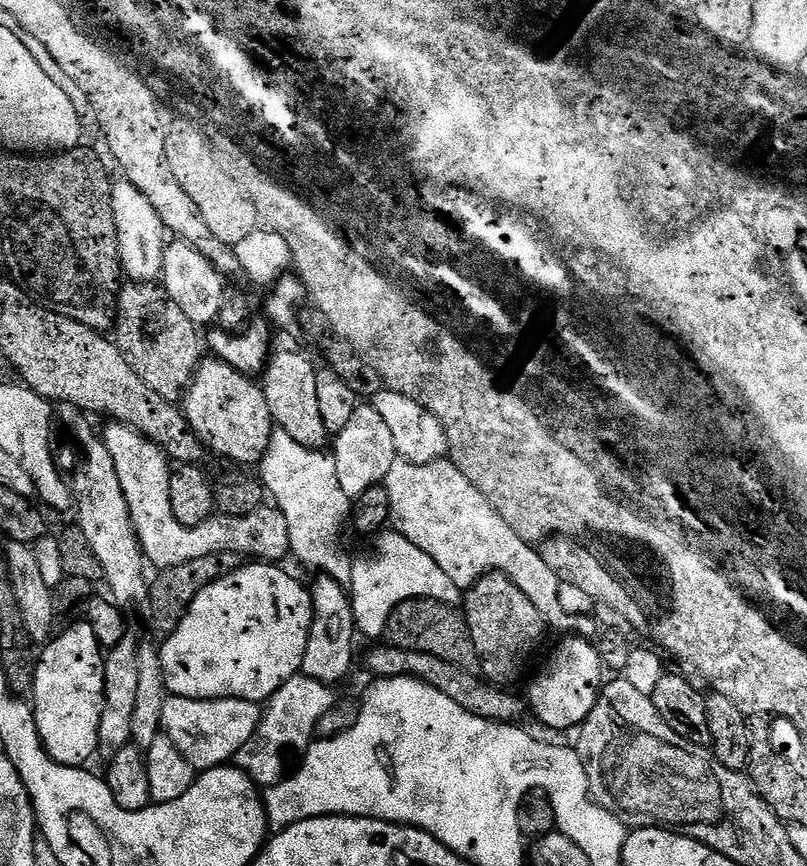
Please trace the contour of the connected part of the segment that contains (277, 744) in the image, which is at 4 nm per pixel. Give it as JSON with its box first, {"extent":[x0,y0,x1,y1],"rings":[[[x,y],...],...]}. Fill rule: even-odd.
{"extent":[234,674,337,790],"rings":[[[297,674],[290,677],[266,701],[258,730],[254,730],[250,742],[238,750],[234,758],[235,767],[242,769],[261,789],[267,790],[279,784],[286,775],[284,755],[287,752],[307,752],[308,745],[313,743],[316,736],[318,718],[322,718],[322,714],[326,714],[326,710],[337,702],[337,693],[332,692],[335,692],[333,685],[323,684],[309,676]]]}

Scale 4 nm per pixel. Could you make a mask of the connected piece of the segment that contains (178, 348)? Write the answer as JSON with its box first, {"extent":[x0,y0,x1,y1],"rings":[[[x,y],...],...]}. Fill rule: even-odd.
{"extent":[114,282,202,401],"rings":[[[128,282],[116,298],[114,339],[122,358],[130,362],[130,370],[162,398],[179,401],[188,390],[202,359],[202,332],[174,301],[168,299],[163,287],[155,283]]]}

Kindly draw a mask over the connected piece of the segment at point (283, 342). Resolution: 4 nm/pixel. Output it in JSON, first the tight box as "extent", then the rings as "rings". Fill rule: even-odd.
{"extent":[262,336,330,449],"rings":[[[280,336],[277,340],[275,337],[274,348],[275,351],[269,355],[262,373],[266,406],[270,406],[273,425],[290,434],[293,440],[306,448],[323,449],[327,440],[329,443],[330,433],[322,422],[322,413],[318,410],[317,365],[312,365],[311,358],[300,352],[300,344],[292,336]]]}

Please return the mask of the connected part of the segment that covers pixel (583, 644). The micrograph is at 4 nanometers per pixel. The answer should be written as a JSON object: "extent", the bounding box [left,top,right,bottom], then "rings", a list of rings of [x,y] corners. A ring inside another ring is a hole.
{"extent":[526,634,602,729],"rings":[[[572,634],[556,648],[556,653],[548,660],[548,669],[528,688],[526,704],[542,723],[548,728],[579,729],[584,719],[594,710],[596,698],[600,695],[602,665],[600,650],[580,634]]]}

